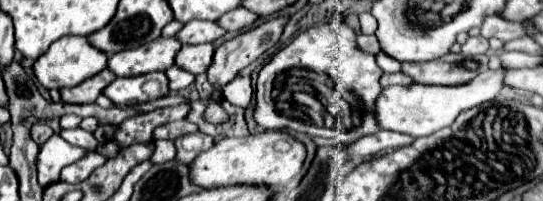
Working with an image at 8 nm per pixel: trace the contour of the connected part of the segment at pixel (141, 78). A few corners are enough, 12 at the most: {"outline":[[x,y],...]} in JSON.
{"outline":[[165,73],[117,77],[103,95],[115,105],[147,103],[149,81],[169,93]]}

